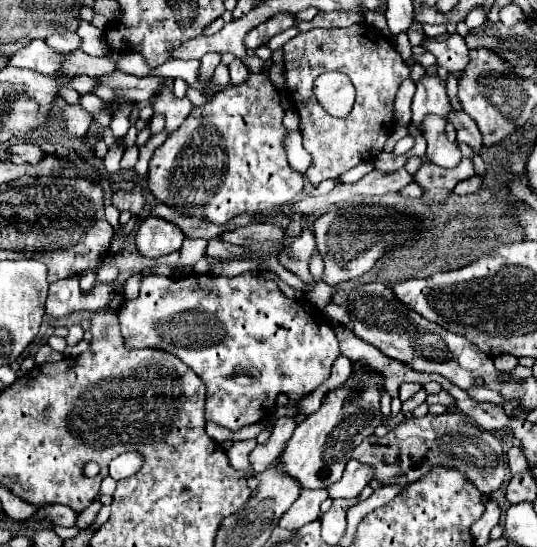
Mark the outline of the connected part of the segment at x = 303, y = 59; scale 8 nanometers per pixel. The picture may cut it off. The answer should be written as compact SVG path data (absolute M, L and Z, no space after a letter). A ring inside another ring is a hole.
M352 25L344 29L318 27L308 33L298 33L282 47L286 87L292 101L298 105L296 111L300 115L304 149L312 155L312 165L306 177L314 187L318 187L324 179L340 177L348 169L356 167L362 161L374 159L382 151L388 135L392 133L396 91L400 83L410 77L410 67L394 49L394 45L386 37L364 37L362 27L364 25ZM332 69L340 69L340 73L346 73L356 87L356 103L346 119L330 117L318 105L312 91L316 75Z

